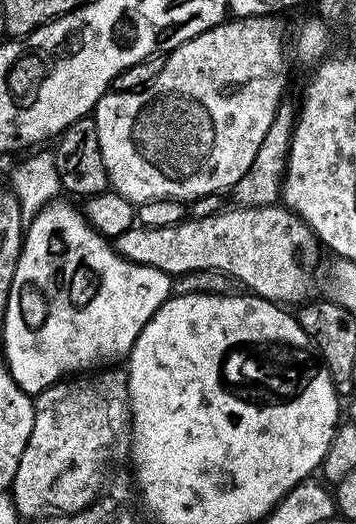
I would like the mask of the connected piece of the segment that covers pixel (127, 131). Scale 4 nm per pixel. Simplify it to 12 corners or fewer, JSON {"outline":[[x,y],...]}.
{"outline":[[275,16],[232,18],[108,92],[110,189],[230,191],[287,86]]}

